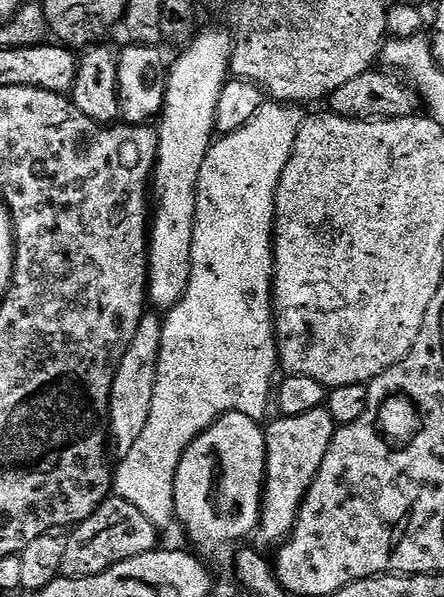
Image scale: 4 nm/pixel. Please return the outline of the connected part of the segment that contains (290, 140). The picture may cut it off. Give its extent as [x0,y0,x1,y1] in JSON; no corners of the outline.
[114,103,306,531]

